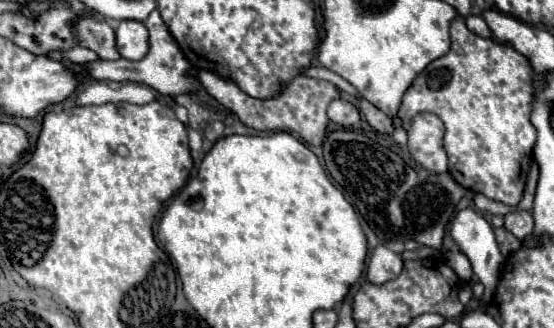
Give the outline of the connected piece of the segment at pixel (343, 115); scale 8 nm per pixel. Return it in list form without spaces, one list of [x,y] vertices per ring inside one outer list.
[[[343,99],[331,101],[327,115],[335,125],[341,125],[343,129],[353,129],[358,127],[361,122],[358,108],[353,103],[343,101]]]

